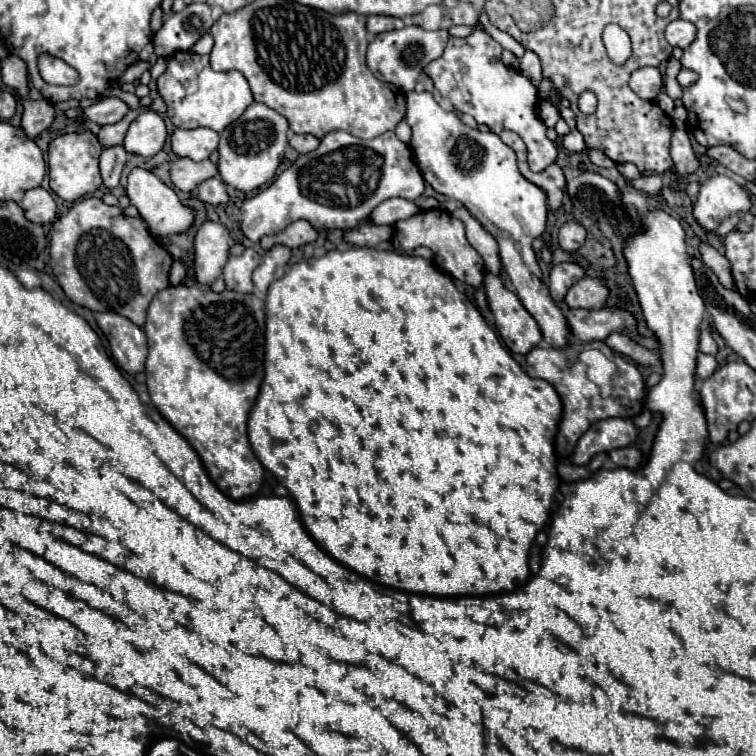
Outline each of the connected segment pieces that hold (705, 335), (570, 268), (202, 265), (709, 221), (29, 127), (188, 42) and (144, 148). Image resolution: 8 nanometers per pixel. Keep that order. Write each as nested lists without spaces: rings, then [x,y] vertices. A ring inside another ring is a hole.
[[[703,328],[703,330],[701,330],[701,340],[699,340],[699,350],[705,352],[705,354],[713,354],[713,348],[717,348],[717,344],[715,344],[715,340],[711,338],[711,334]]]
[[[563,262],[553,266],[551,276],[549,276],[549,292],[551,298],[555,302],[561,302],[567,294],[567,290],[571,288],[571,284],[575,284],[577,280],[581,280],[585,276],[585,270],[573,262]]]
[[[203,222],[195,234],[195,276],[201,284],[213,284],[229,258],[229,230],[219,222]]]
[[[717,174],[701,184],[693,216],[701,228],[717,236],[729,234],[751,208],[747,192],[729,176]]]
[[[25,100],[25,112],[23,112],[23,130],[29,138],[35,138],[39,132],[47,130],[53,124],[55,110],[53,104],[47,100]]]
[[[193,2],[185,6],[181,12],[175,12],[161,30],[153,36],[155,54],[171,56],[179,50],[191,50],[191,46],[211,30],[213,12],[205,2]]]
[[[141,112],[129,126],[125,136],[125,150],[139,156],[155,156],[167,140],[167,128],[163,116],[157,112]]]

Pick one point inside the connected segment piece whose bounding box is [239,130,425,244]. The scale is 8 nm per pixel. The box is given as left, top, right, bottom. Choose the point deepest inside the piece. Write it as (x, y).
(336, 187)

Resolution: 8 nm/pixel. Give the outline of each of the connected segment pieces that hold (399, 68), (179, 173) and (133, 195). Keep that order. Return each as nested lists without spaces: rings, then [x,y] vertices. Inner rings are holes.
[[[409,26],[409,28],[401,28],[401,30],[383,32],[383,34],[377,34],[369,42],[367,66],[371,68],[371,72],[377,80],[393,84],[393,86],[401,88],[403,92],[411,92],[415,88],[415,82],[417,82],[419,74],[423,72],[423,68],[431,60],[435,60],[443,54],[443,48],[445,48],[447,40],[449,40],[447,30],[427,32],[421,26]]]
[[[177,158],[171,166],[171,182],[183,192],[195,190],[203,180],[217,176],[217,166],[211,160],[193,162],[191,158]]]
[[[133,168],[127,176],[127,190],[129,190],[129,200],[131,204],[139,210],[141,218],[147,222],[149,230],[153,234],[161,234],[161,236],[175,236],[185,232],[195,218],[195,212],[187,206],[183,206],[177,198],[177,194],[163,184],[153,172],[145,170],[145,168]]]

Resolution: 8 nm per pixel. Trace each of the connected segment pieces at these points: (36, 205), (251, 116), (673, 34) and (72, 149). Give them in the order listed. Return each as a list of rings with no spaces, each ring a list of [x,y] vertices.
[[[33,188],[33,190],[25,192],[19,206],[23,208],[25,218],[31,222],[37,222],[37,224],[49,224],[57,216],[57,204],[55,204],[53,196],[43,188]]]
[[[253,102],[233,124],[229,124],[221,132],[219,142],[219,176],[227,186],[233,186],[243,192],[251,192],[261,188],[263,184],[275,178],[275,172],[283,160],[283,152],[287,146],[287,130],[289,122],[285,116],[267,108],[265,104]]]
[[[673,20],[667,30],[665,30],[665,38],[671,46],[679,46],[679,48],[687,48],[693,40],[695,40],[695,32],[697,28],[687,22],[687,20]]]
[[[77,130],[71,134],[61,134],[55,140],[51,140],[49,150],[47,150],[51,190],[65,202],[75,202],[83,198],[85,194],[95,192],[101,186],[101,174],[99,174],[101,150],[103,146],[99,144],[97,136],[91,130]]]

